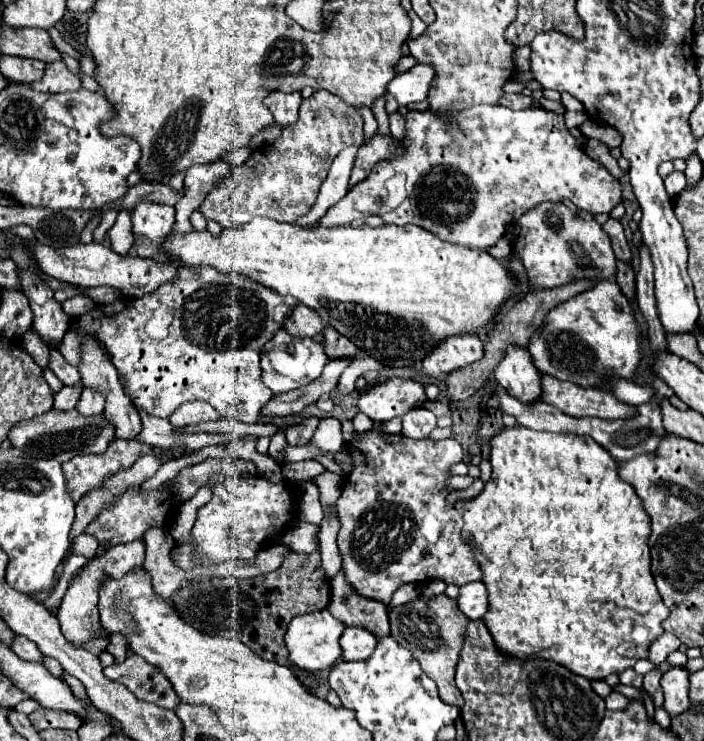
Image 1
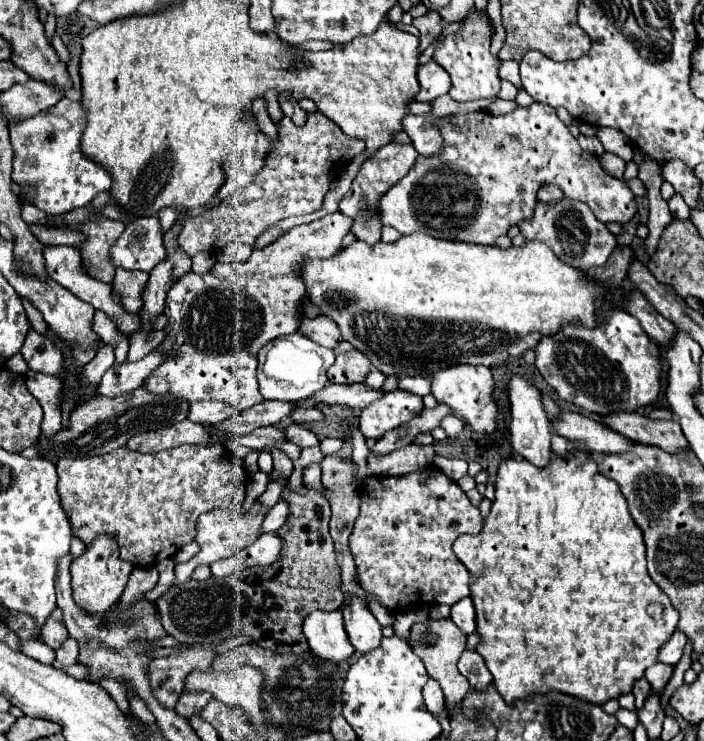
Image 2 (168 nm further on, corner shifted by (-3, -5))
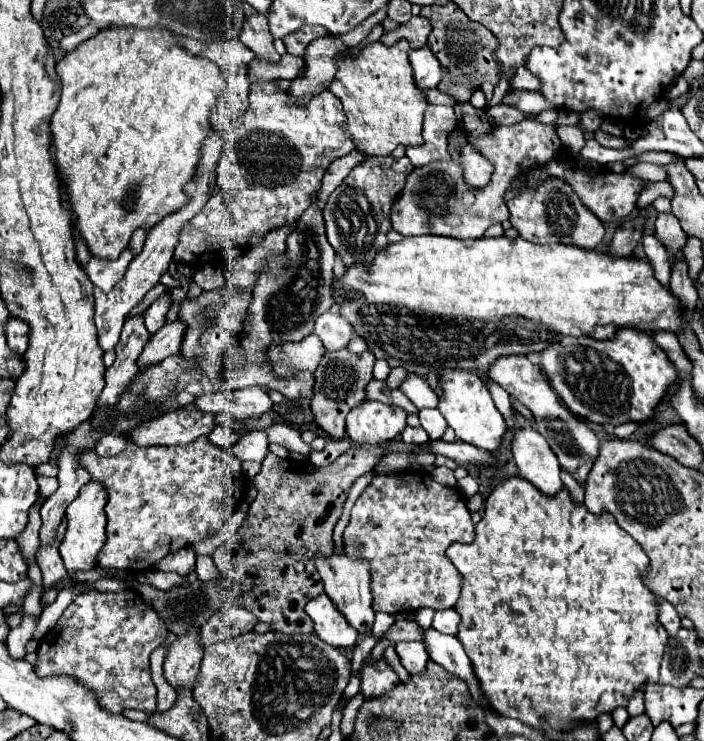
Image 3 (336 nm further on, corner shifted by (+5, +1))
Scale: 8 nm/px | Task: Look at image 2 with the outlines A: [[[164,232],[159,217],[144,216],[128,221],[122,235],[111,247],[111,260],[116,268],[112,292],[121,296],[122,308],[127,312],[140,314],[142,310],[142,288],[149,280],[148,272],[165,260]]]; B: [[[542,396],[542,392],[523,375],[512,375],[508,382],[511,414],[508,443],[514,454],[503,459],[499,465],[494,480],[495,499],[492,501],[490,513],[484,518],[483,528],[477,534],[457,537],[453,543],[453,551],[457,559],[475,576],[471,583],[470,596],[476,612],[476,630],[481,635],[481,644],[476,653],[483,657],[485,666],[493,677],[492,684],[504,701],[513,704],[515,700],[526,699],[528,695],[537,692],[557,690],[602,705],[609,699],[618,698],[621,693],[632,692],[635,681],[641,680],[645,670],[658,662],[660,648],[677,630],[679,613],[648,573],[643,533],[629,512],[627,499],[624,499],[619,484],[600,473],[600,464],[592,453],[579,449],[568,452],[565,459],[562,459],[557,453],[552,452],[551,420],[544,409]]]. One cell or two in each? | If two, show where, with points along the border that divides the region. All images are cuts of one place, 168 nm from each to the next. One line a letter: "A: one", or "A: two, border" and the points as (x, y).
A: two, border (116, 268), (123, 266), (147, 272)
B: two, border (552, 452), (548, 463), (544, 466), (537, 466), (526, 458), (514, 454)

